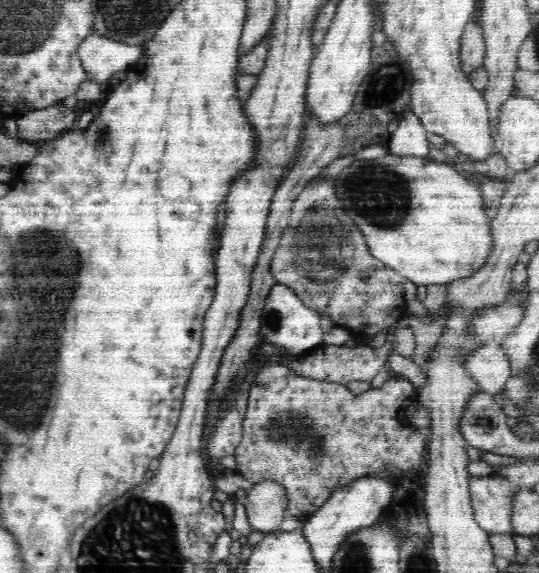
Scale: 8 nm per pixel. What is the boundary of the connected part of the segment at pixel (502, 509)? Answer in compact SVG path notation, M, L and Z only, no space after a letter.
M492 474L486 477L471 477L468 482L470 504L476 522L492 533L514 534L511 527L514 484L505 477Z

